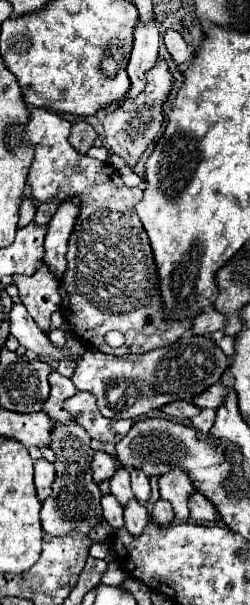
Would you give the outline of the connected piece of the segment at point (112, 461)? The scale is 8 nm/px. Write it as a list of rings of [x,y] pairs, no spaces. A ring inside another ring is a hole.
[[[96,450],[92,460],[92,472],[94,472],[96,484],[100,484],[102,480],[108,480],[116,472],[116,458],[104,450]]]

